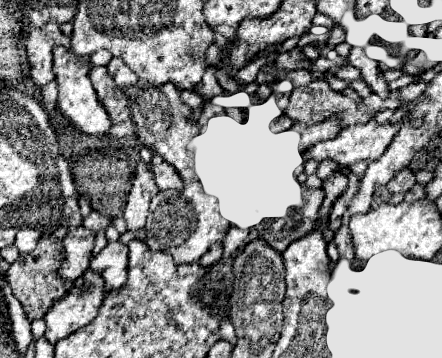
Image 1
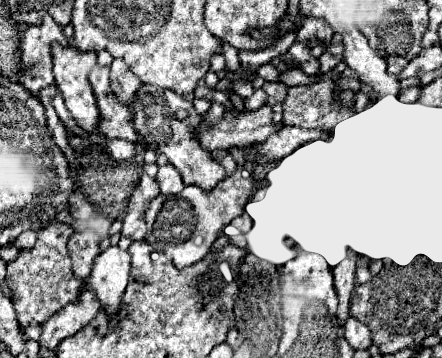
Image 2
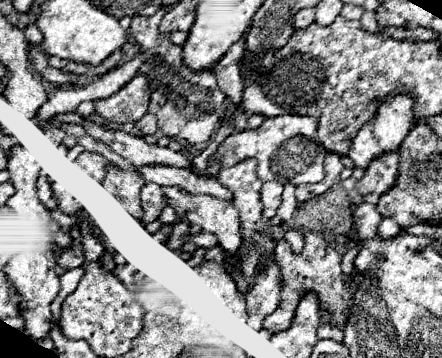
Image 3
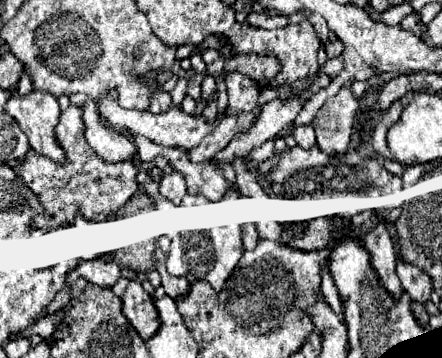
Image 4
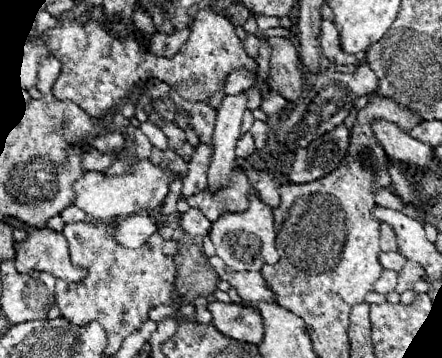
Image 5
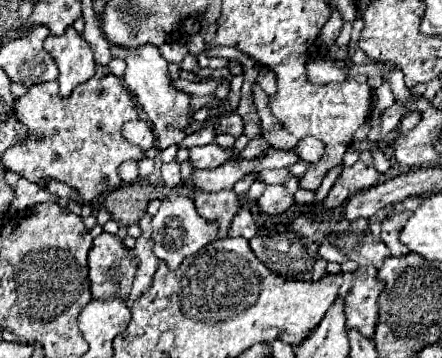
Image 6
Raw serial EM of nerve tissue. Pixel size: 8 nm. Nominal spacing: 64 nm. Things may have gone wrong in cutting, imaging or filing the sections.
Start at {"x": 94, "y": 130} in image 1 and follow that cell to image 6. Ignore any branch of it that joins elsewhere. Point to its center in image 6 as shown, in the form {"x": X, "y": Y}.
{"x": 72, "y": 52}

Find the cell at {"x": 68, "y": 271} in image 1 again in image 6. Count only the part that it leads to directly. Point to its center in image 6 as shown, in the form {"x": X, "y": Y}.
{"x": 111, "y": 267}

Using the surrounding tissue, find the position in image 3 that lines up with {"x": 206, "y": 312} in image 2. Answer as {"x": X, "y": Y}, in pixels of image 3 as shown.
{"x": 315, "y": 62}

